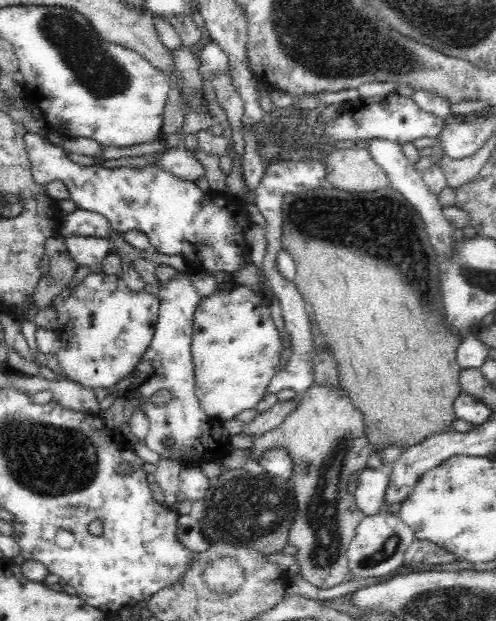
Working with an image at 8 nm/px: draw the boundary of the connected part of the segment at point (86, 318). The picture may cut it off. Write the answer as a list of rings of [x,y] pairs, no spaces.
[[[95,271],[85,277],[62,305],[56,307],[57,330],[62,339],[62,346],[56,356],[67,379],[92,390],[95,387],[115,388],[119,381],[129,377],[136,369],[146,349],[151,345],[159,308],[160,299],[157,292],[150,291],[148,288],[138,293],[131,292],[119,274],[108,275],[102,271]]]

